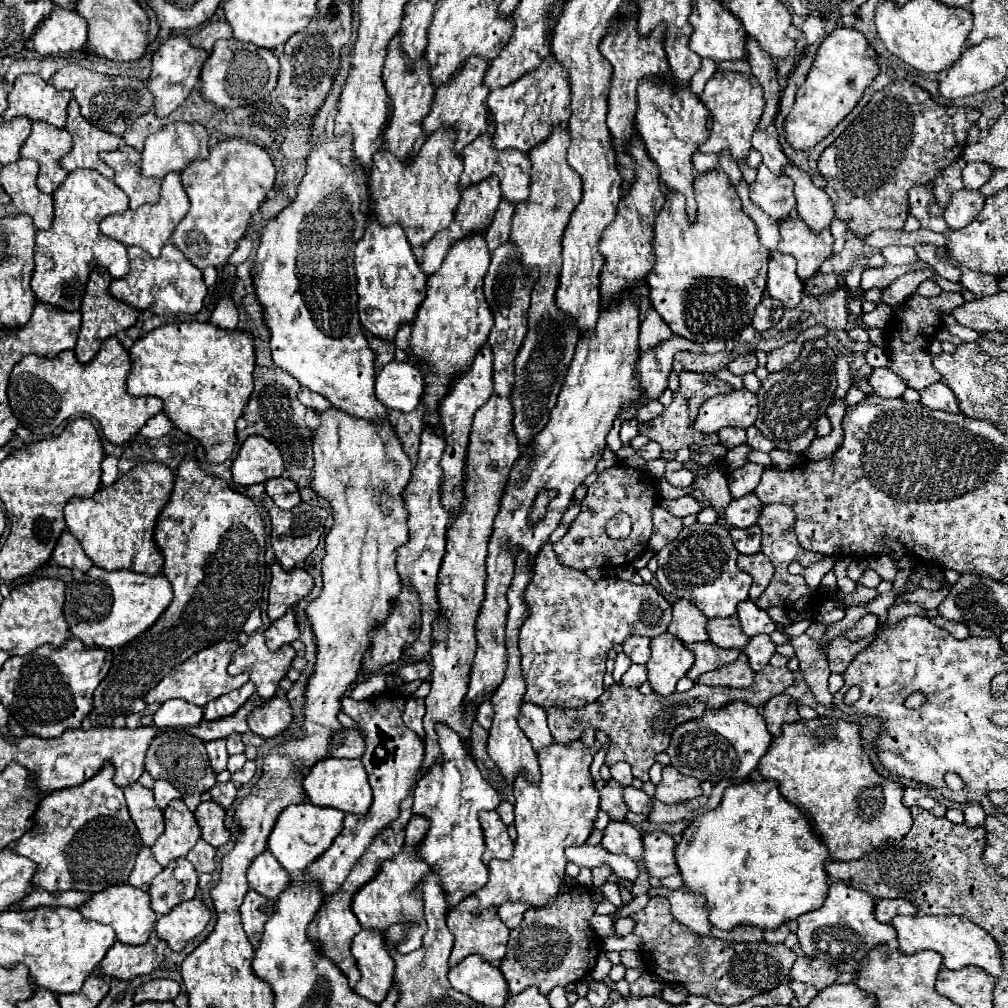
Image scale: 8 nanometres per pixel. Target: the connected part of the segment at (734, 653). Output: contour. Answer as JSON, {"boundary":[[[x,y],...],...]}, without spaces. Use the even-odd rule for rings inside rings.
{"boundary":[[[696,642],[696,644],[688,644],[686,648],[696,654],[694,666],[686,672],[686,678],[694,680],[694,682],[698,680],[700,674],[704,674],[708,670],[716,670],[716,668],[724,668],[724,666],[732,664],[740,654],[740,650],[726,650],[712,642]]]}

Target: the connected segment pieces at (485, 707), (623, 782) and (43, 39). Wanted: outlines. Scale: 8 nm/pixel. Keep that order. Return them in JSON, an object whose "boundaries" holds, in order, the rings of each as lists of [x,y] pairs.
{"boundaries":[[[[487,699],[483,704],[480,704],[476,714],[477,722],[487,731],[491,728],[494,716],[493,706],[488,701],[490,700]]],[[[616,762],[616,764],[612,764],[610,766],[610,772],[612,772],[612,778],[620,784],[620,786],[630,786],[632,784],[632,780],[634,780],[634,776],[632,776],[632,772],[630,772],[630,766],[626,764],[626,762]]],[[[54,6],[52,14],[34,32],[36,50],[44,56],[64,56],[82,50],[86,42],[86,22],[74,10]]]]}

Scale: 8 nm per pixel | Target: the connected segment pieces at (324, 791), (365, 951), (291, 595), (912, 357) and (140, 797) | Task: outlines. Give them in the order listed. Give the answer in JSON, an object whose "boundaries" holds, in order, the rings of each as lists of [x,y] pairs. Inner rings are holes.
{"boundaries":[[[[324,758],[310,768],[310,772],[302,784],[304,784],[304,792],[308,794],[308,800],[316,806],[332,806],[342,812],[366,814],[366,810],[372,804],[372,790],[368,784],[368,776],[366,776],[362,760],[358,760],[358,758],[354,758],[354,760]]],[[[360,930],[352,940],[352,956],[360,970],[354,992],[380,1004],[390,990],[394,976],[394,962],[384,948],[382,934],[378,930]]],[[[278,562],[272,564],[272,582],[268,596],[268,616],[270,620],[278,620],[286,614],[288,608],[306,598],[314,588],[314,578],[302,570],[294,568],[286,572]]],[[[942,292],[940,296],[934,298],[922,298],[918,294],[912,294],[912,298],[906,302],[906,312],[900,316],[894,316],[888,328],[884,328],[884,336],[888,338],[888,352],[890,352],[890,370],[896,372],[910,388],[914,390],[924,390],[932,386],[934,382],[940,380],[940,374],[932,366],[932,358],[928,354],[926,344],[936,336],[938,326],[940,326],[940,314],[942,312],[952,312],[956,306],[964,302],[960,292]]],[[[134,782],[134,784],[124,788],[124,796],[126,796],[126,802],[128,802],[130,818],[132,818],[134,826],[138,828],[142,844],[152,846],[164,830],[162,810],[156,808],[152,790]]]]}

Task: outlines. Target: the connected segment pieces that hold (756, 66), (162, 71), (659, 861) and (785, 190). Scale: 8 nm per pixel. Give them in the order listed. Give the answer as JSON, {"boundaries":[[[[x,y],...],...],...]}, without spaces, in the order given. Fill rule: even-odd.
{"boundaries":[[[[748,38],[746,44],[748,50],[748,62],[752,68],[752,74],[758,78],[758,82],[762,84],[764,90],[764,98],[766,98],[766,106],[762,112],[762,118],[758,122],[758,130],[766,130],[772,126],[774,116],[778,112],[778,82],[776,82],[776,68],[772,64],[772,58],[768,54],[764,54],[764,50],[760,50],[760,46]]],[[[180,34],[180,36],[174,36],[170,40],[166,40],[152,56],[152,72],[150,72],[150,82],[148,82],[148,88],[150,92],[154,94],[156,98],[156,114],[160,118],[168,116],[170,112],[174,112],[186,98],[188,94],[192,92],[192,88],[196,86],[196,82],[200,80],[200,70],[202,70],[202,64],[206,62],[208,58],[208,52],[206,50],[200,50],[196,46],[190,44],[190,40]]],[[[646,832],[644,834],[644,854],[642,864],[654,878],[672,876],[678,872],[674,860],[674,838],[666,832]]],[[[764,164],[758,166],[758,178],[750,184],[750,198],[774,222],[782,222],[796,208],[794,186],[788,176],[770,172]]]]}

